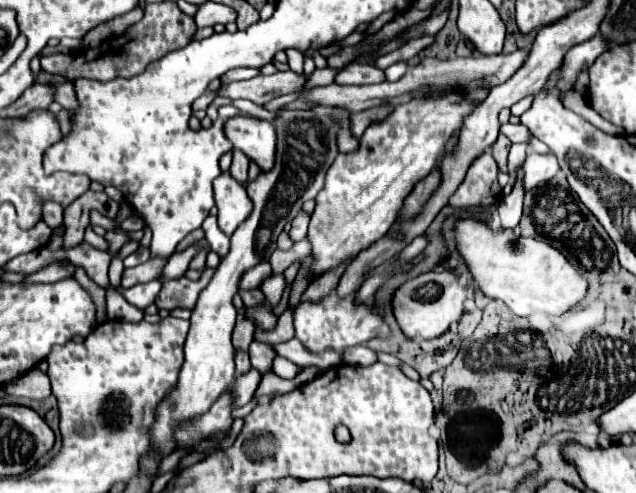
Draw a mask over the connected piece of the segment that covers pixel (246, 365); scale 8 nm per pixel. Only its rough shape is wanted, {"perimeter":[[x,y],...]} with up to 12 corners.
{"perimeter":[[235,351],[237,373],[251,369],[247,351]]}

